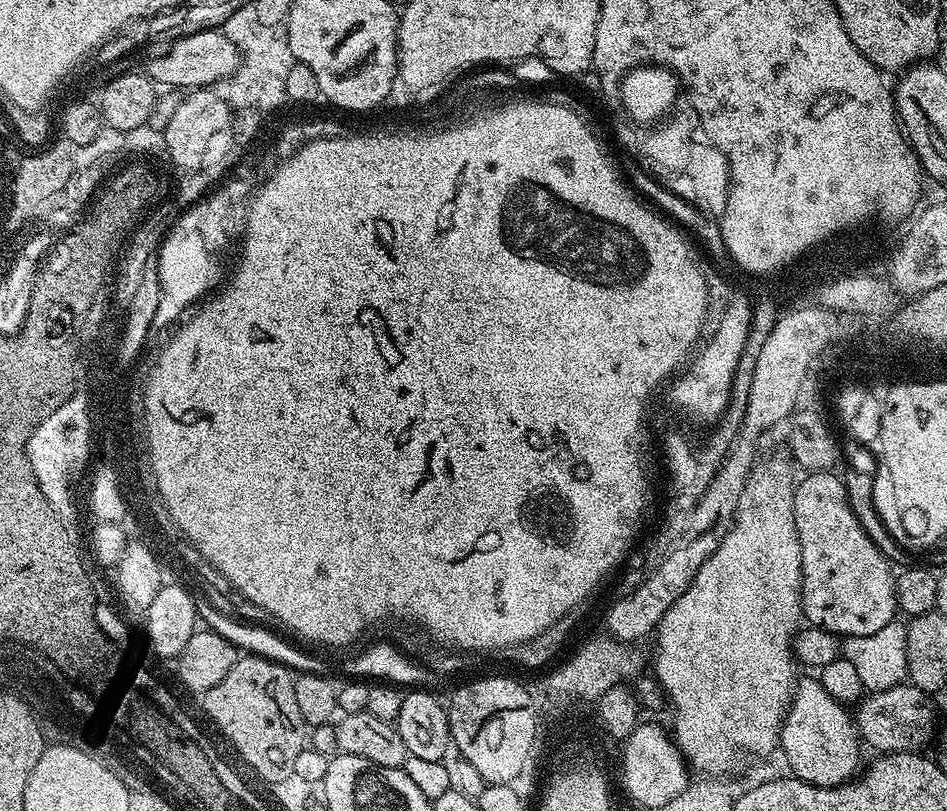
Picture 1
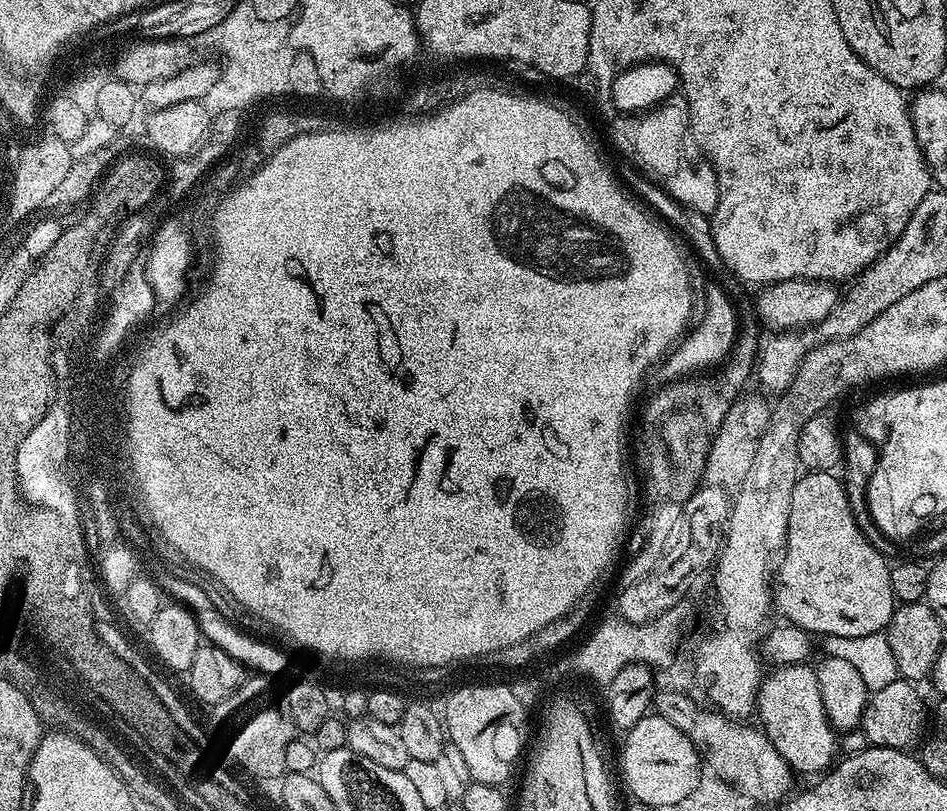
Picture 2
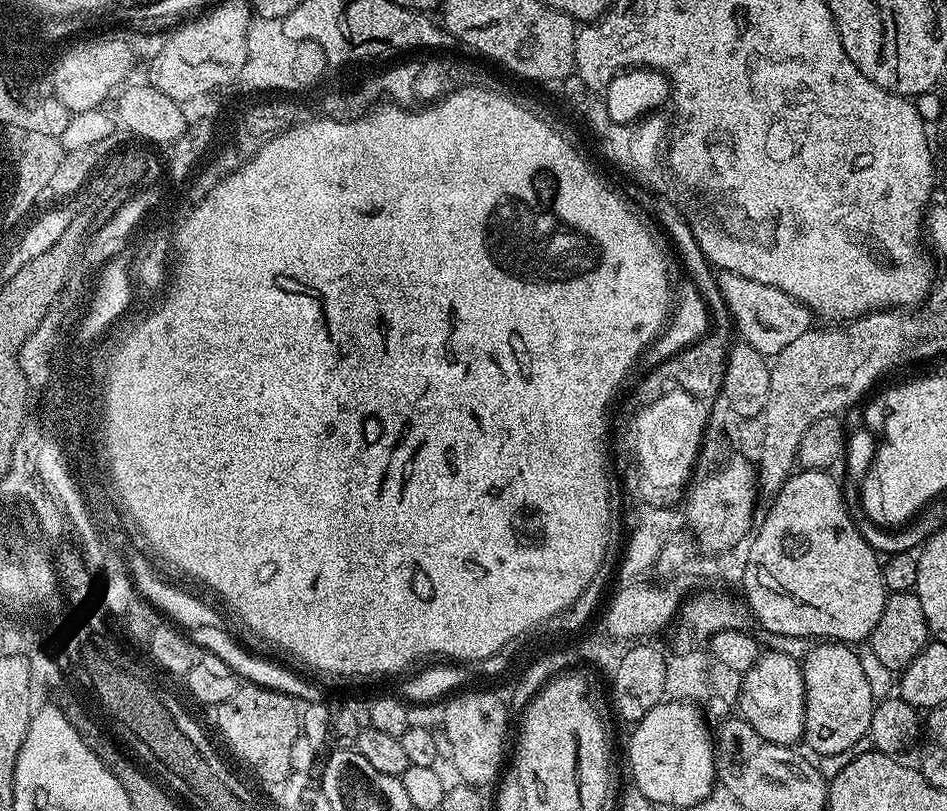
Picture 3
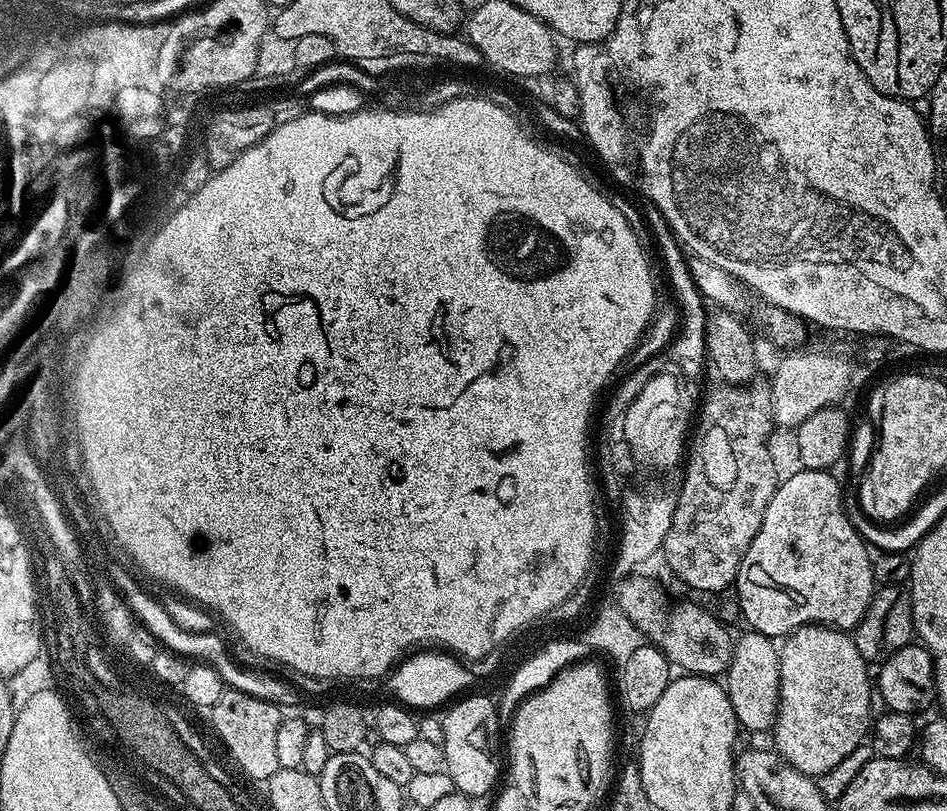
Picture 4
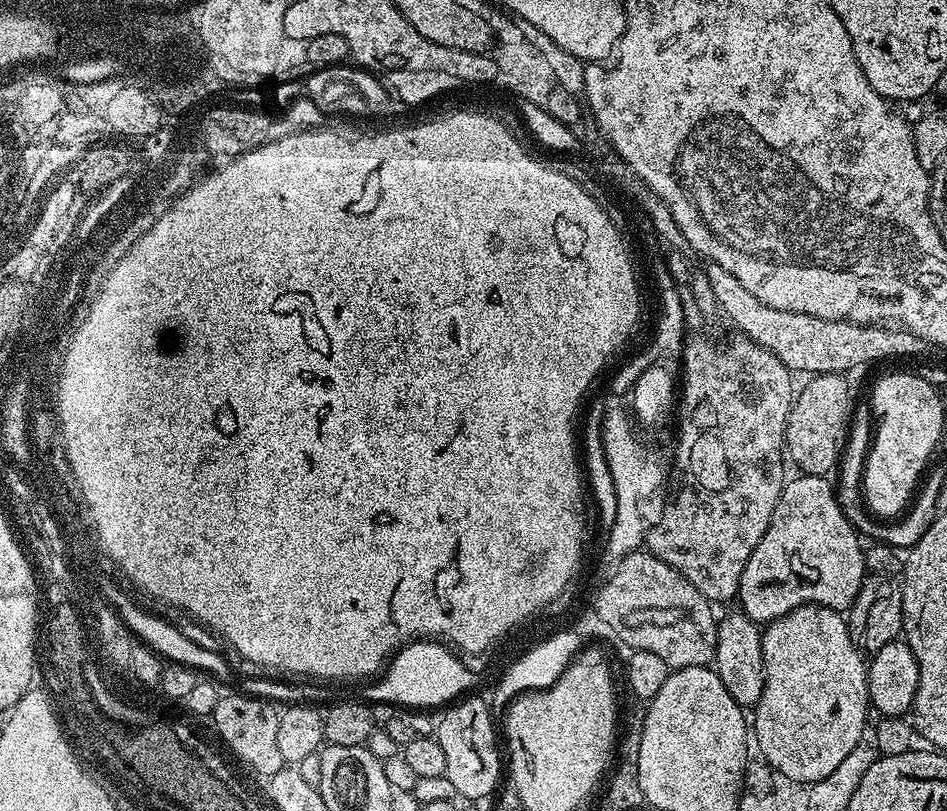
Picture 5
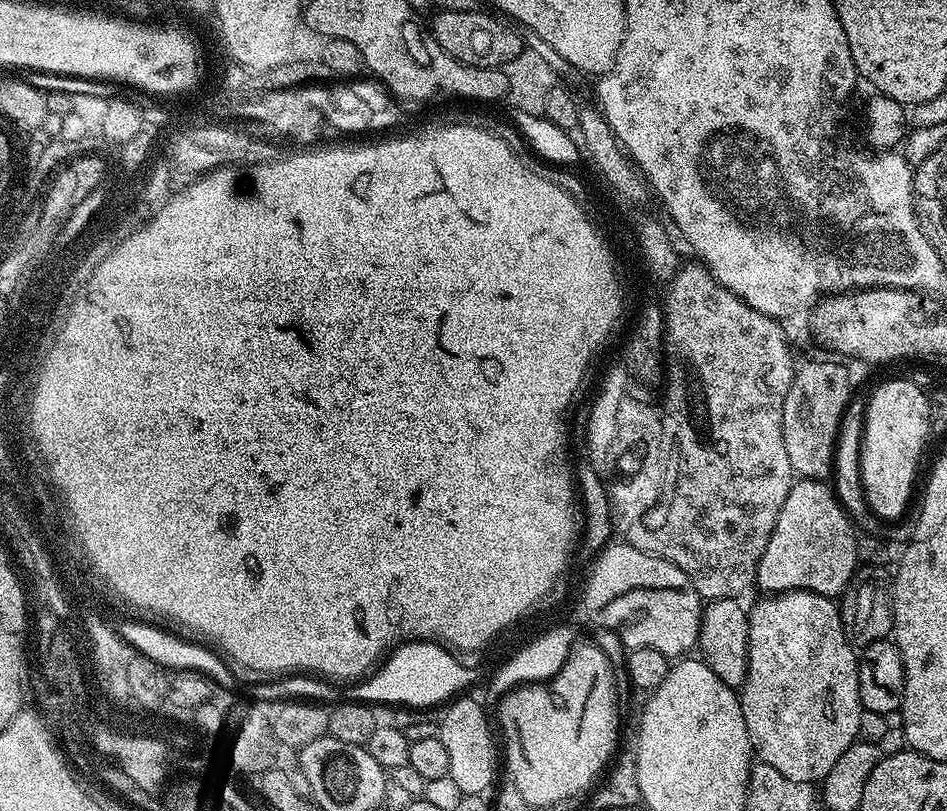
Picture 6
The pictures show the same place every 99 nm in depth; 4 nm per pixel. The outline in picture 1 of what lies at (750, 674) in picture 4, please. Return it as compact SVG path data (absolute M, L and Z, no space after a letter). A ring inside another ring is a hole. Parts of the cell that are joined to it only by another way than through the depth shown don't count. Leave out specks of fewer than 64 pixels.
M816 678L801 679L797 683L788 713L784 715L784 725L780 727L778 748L783 759L785 756L792 767L791 775L814 786L833 788L846 784L857 775L861 767L862 739L857 731L857 721L853 713L830 694L826 694L826 690Z

